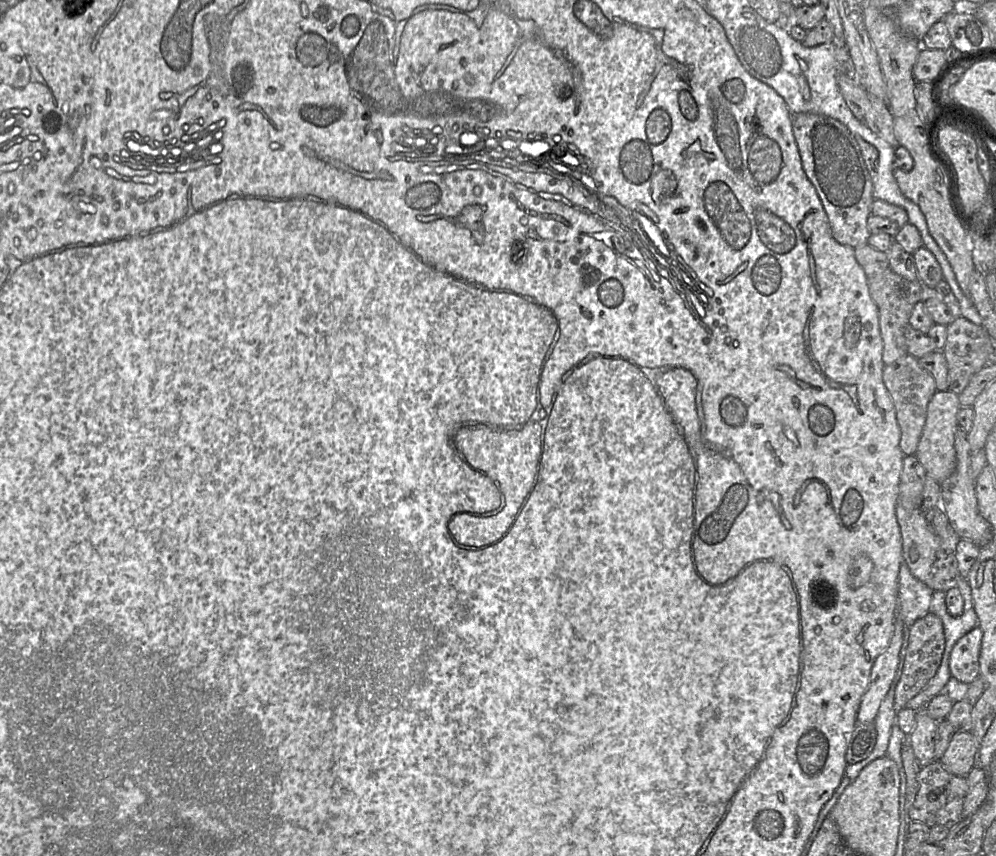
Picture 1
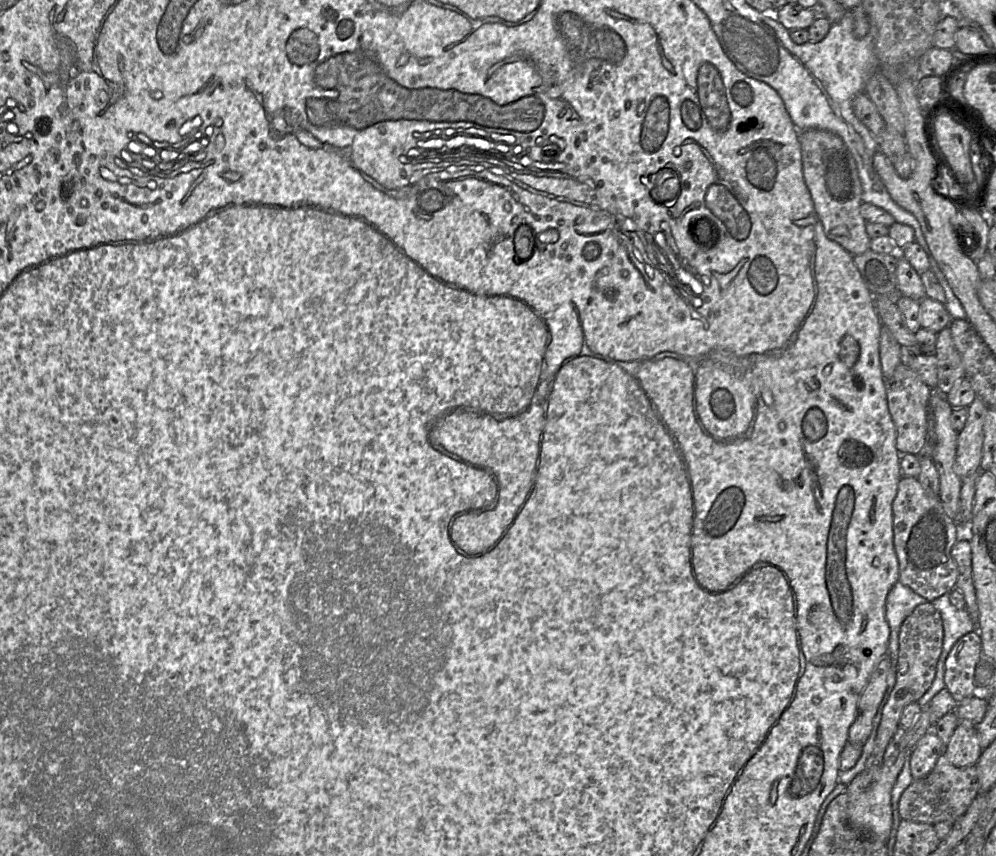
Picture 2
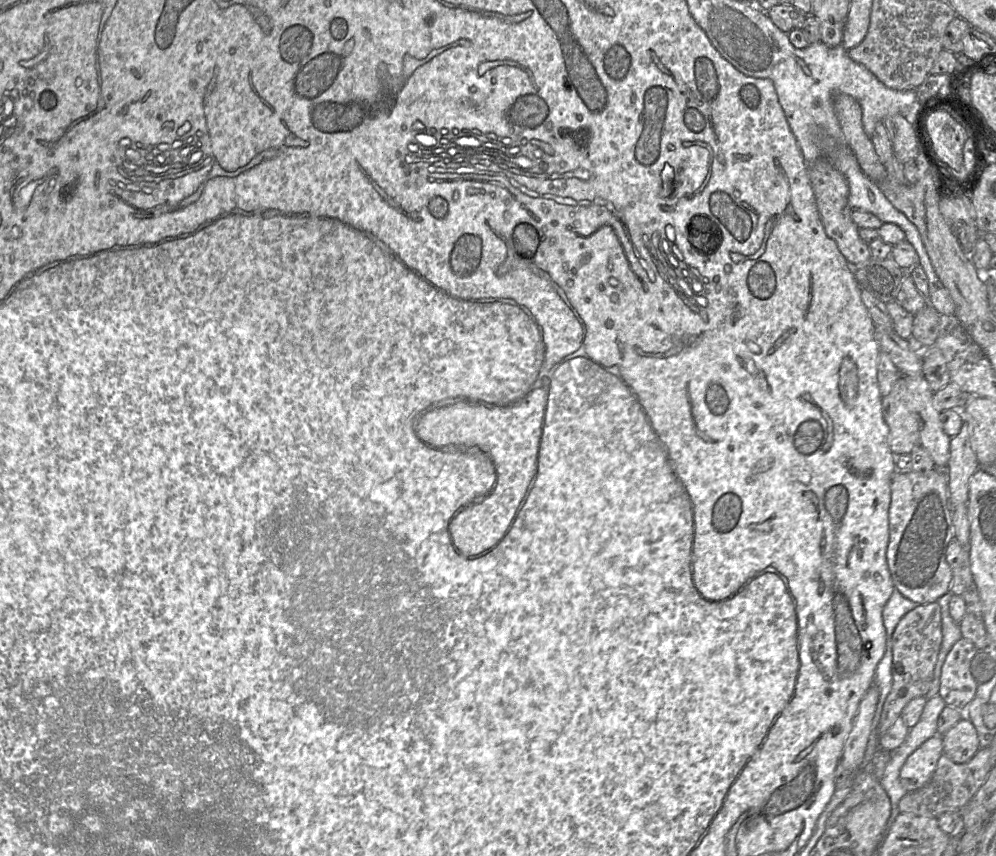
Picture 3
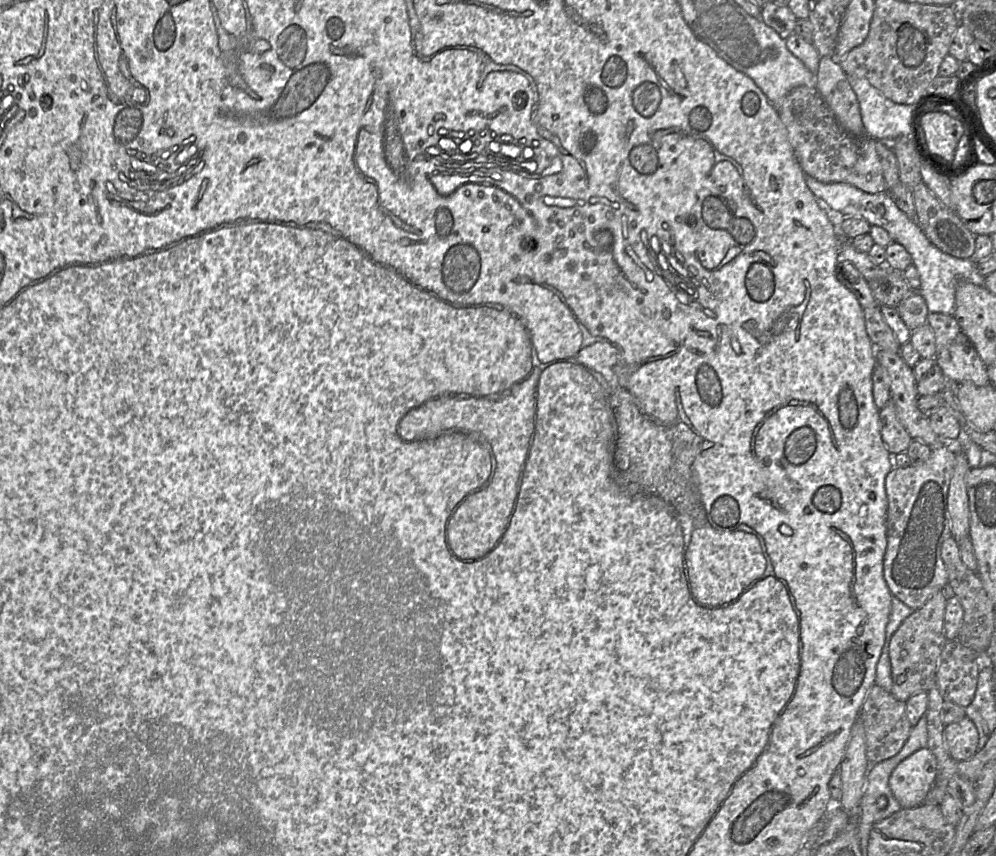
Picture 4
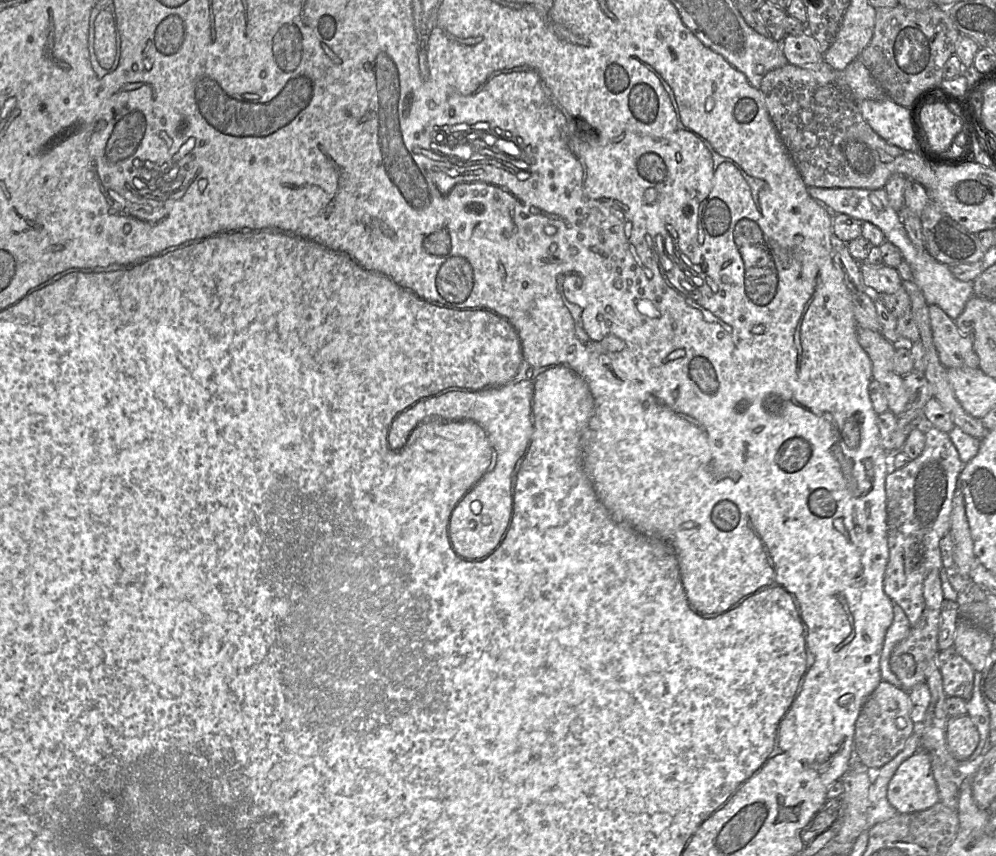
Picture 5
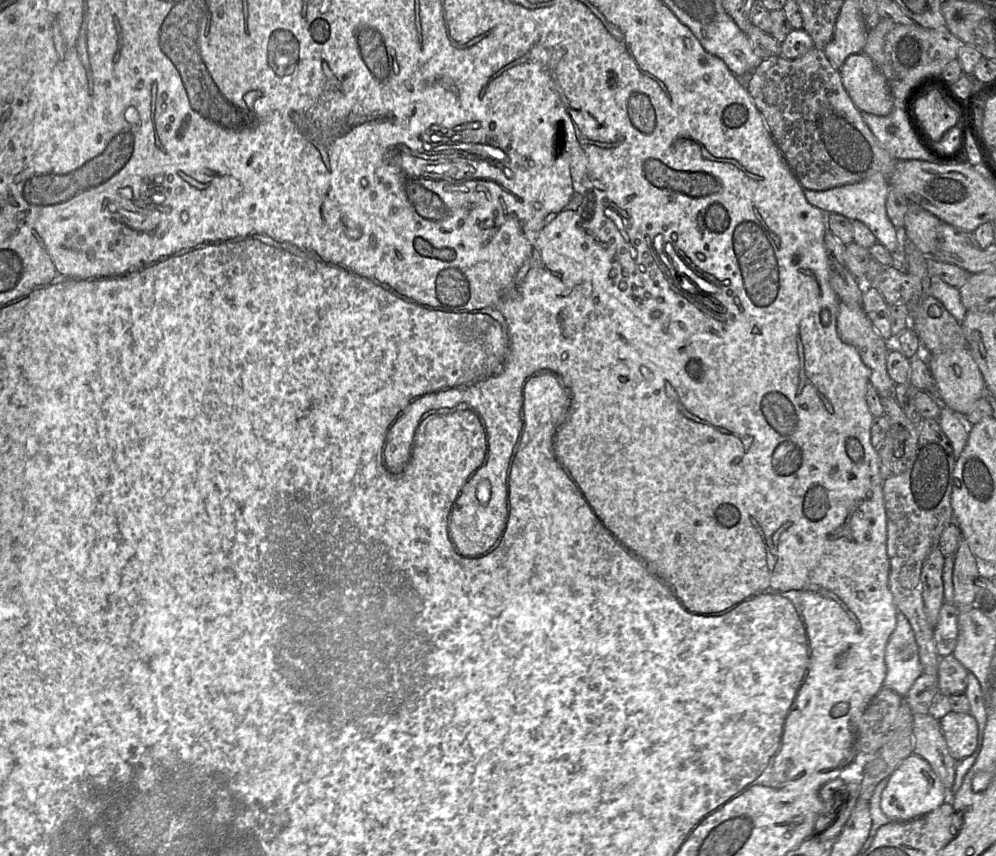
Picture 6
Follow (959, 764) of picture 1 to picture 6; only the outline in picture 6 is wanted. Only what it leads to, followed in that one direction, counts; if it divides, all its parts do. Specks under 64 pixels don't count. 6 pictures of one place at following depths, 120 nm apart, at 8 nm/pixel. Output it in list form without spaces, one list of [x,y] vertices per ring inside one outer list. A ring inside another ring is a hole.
[[[943,709],[940,726],[950,754],[957,762],[974,753],[978,744],[978,724],[970,713]]]

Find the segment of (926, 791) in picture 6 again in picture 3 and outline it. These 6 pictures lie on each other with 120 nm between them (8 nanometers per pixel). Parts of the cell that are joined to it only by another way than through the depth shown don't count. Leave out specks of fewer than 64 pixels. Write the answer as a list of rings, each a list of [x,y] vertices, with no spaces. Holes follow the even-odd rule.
[[[934,735],[910,754],[900,770],[900,782],[908,791],[926,785],[932,778],[943,754],[942,736]]]

